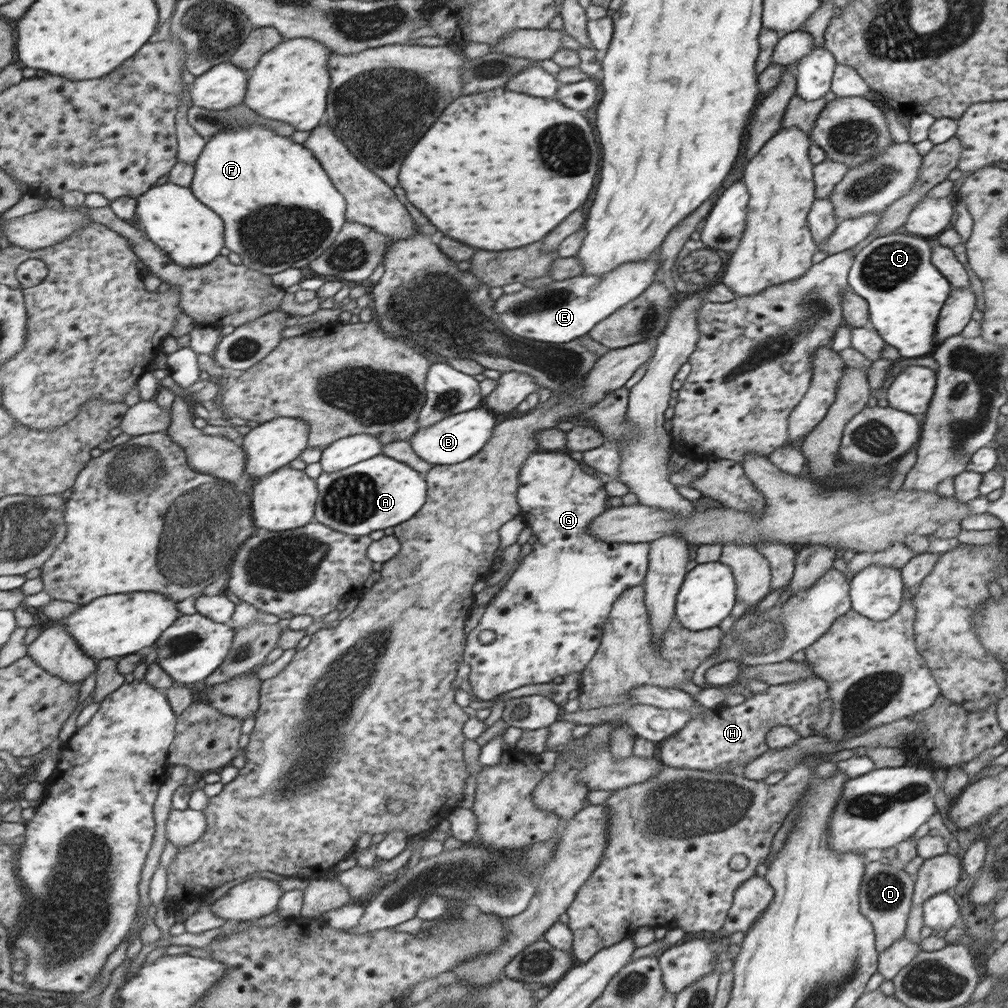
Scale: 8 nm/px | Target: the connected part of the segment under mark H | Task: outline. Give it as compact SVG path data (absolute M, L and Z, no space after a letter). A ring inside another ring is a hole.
M817 676L778 685L768 685L761 693L749 693L740 704L731 707L717 706L706 709L701 716L692 718L685 726L659 742L659 760L665 766L711 771L729 765L734 771L768 751L765 732L775 725L790 725L805 738L819 735L832 716L832 699L828 685Z

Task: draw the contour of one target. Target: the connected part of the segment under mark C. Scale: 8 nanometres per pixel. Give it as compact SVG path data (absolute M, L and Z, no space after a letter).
M902 230L891 232L890 235L873 239L861 248L853 257L851 269L848 271L848 289L863 299L868 306L869 327L871 327L889 346L898 350L902 359L925 356L933 345L933 326L935 318L940 318L943 302L949 295L948 279L936 268L931 259L932 250L929 250L927 238L915 238L915 235L905 234Z

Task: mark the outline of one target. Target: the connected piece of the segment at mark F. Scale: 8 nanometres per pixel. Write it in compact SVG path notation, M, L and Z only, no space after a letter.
M259 123L241 125L237 128L226 128L213 135L205 145L195 165L196 174L191 186L192 191L199 200L203 201L225 220L225 228L227 228L225 230L226 247L240 255L242 264L251 267L253 270L273 275L288 268L311 267L314 260L317 260L336 243L337 237L347 221L346 211L348 210L348 204L346 198L337 190L337 186L333 185L333 181L331 181L329 174L325 171L324 165L321 164L314 152L309 150L304 144L294 141L291 136L279 136L273 130L261 126Z

